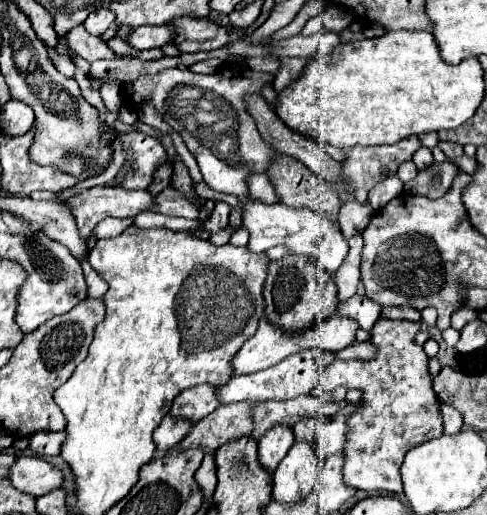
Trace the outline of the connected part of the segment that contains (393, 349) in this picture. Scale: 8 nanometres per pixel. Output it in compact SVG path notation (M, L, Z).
M379 318L371 330L371 342L377 346L373 360L335 360L319 380L323 392L337 386L363 390L363 408L349 416L349 440L345 446L343 480L349 486L367 492L401 492L401 464L407 450L439 438L443 422L439 400L431 388L429 356L415 344L419 322Z

